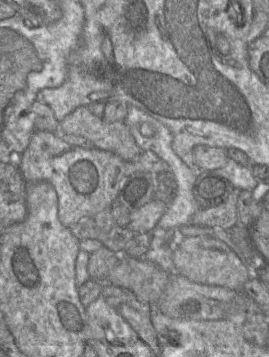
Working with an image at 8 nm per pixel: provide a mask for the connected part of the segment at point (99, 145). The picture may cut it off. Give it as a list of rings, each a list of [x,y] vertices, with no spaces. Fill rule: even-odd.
[[[80,106],[59,122],[58,131],[82,136],[96,149],[112,152],[129,162],[138,160],[142,150],[125,122],[108,123],[93,115],[87,106]]]

